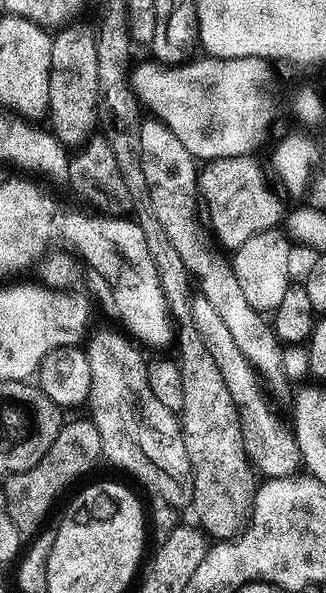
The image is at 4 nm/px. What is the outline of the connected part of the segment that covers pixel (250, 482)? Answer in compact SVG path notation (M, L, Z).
M195 323L175 325L183 379L181 428L184 447L193 469L193 504L200 528L214 540L229 540L245 528L253 511L253 496L259 484L253 463L245 454L241 422L215 359L208 354Z

